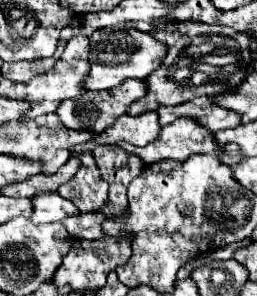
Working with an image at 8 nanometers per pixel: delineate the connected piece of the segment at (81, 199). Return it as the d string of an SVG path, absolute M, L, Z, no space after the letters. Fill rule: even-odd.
M91 151L75 153L75 157L81 161L79 171L73 175L71 181L61 185L57 191L63 197L71 199L81 213L89 213L99 209L107 201L107 181L101 179L101 173Z

